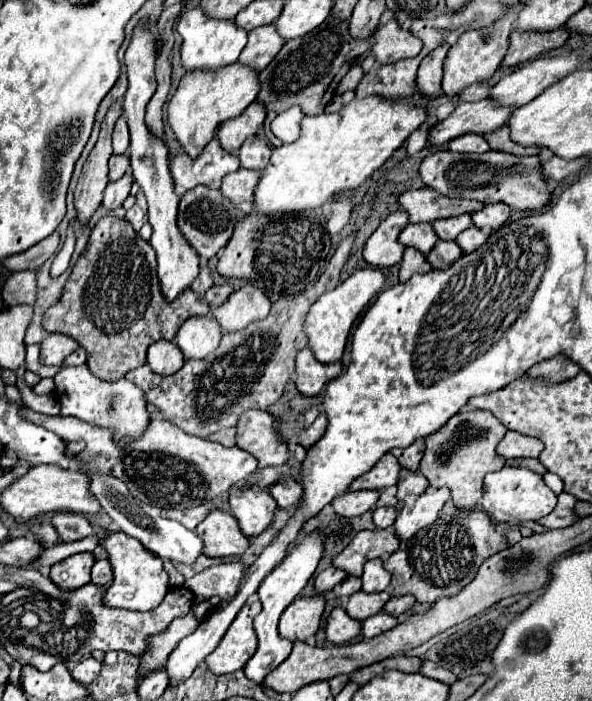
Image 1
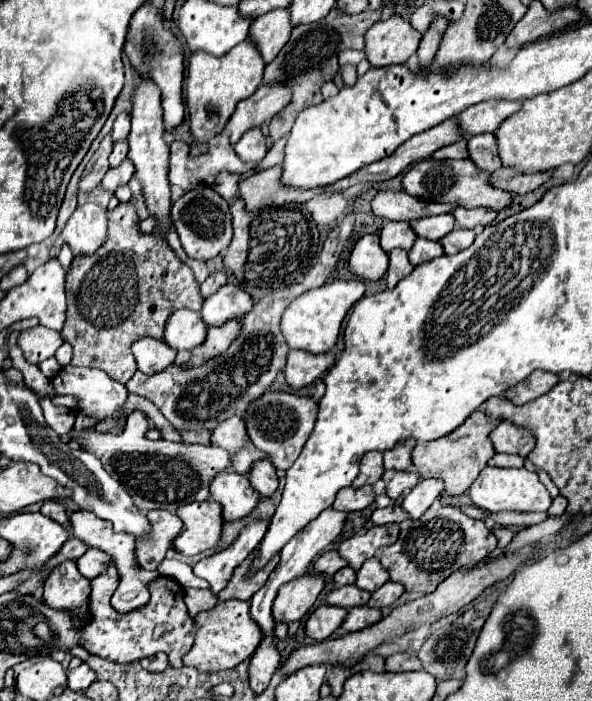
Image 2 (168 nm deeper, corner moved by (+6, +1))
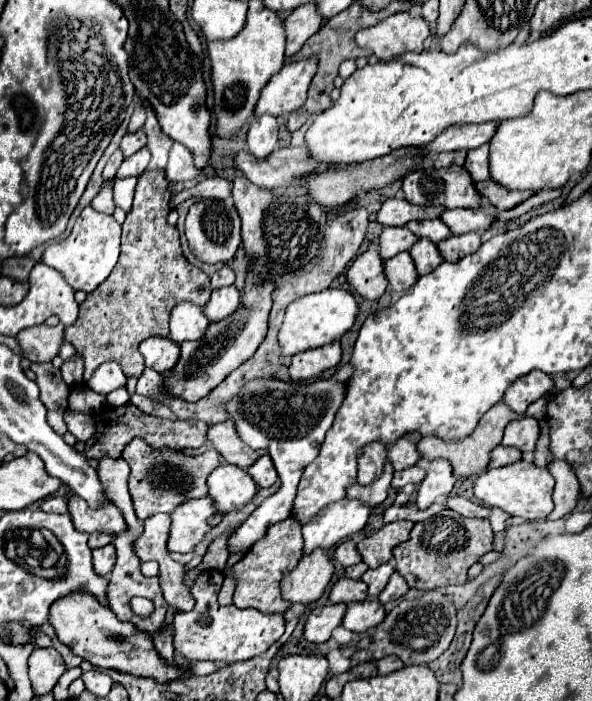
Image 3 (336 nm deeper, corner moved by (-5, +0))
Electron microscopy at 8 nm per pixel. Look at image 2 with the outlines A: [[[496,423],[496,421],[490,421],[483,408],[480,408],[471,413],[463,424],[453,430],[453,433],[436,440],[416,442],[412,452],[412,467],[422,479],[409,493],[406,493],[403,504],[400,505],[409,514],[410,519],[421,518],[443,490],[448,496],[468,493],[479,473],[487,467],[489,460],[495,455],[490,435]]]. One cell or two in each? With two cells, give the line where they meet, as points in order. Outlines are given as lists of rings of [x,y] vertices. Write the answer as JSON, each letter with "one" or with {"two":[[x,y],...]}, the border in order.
{"A":{"two":[[422,479],[437,477],[443,483],[444,489]]}}

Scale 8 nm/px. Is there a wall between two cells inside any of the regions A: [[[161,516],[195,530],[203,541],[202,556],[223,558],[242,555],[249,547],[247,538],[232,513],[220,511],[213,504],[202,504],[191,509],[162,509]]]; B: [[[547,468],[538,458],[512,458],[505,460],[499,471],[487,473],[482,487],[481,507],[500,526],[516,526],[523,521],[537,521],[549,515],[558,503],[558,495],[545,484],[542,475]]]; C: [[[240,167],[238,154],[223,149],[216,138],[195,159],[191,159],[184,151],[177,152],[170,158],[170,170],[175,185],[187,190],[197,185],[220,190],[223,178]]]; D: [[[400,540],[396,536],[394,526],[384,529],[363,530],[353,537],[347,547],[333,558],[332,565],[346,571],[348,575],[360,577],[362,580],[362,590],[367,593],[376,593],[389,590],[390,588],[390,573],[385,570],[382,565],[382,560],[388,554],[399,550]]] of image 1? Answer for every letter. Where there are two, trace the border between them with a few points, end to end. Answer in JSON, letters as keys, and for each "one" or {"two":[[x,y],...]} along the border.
{"A":{"two":[[215,509],[212,508],[193,529]]},"B":{"two":[[505,466],[526,467],[541,476]]},"C":"one","D":{"two":[[382,559],[380,557],[371,558],[363,566],[360,574],[361,577]]}}

